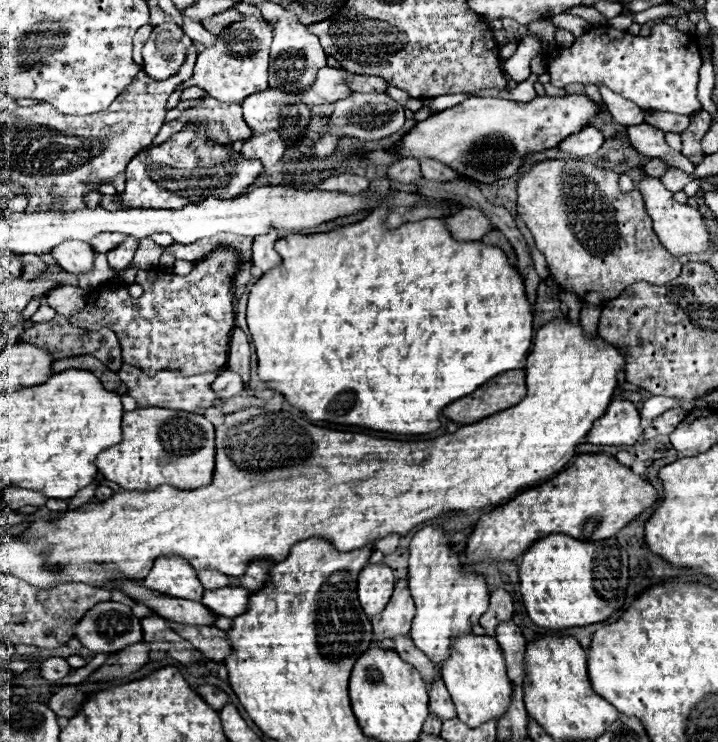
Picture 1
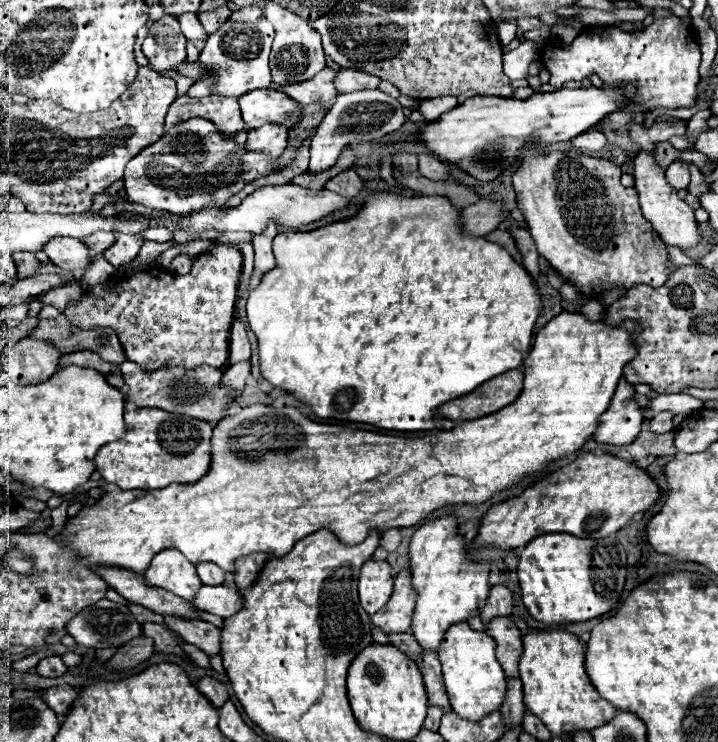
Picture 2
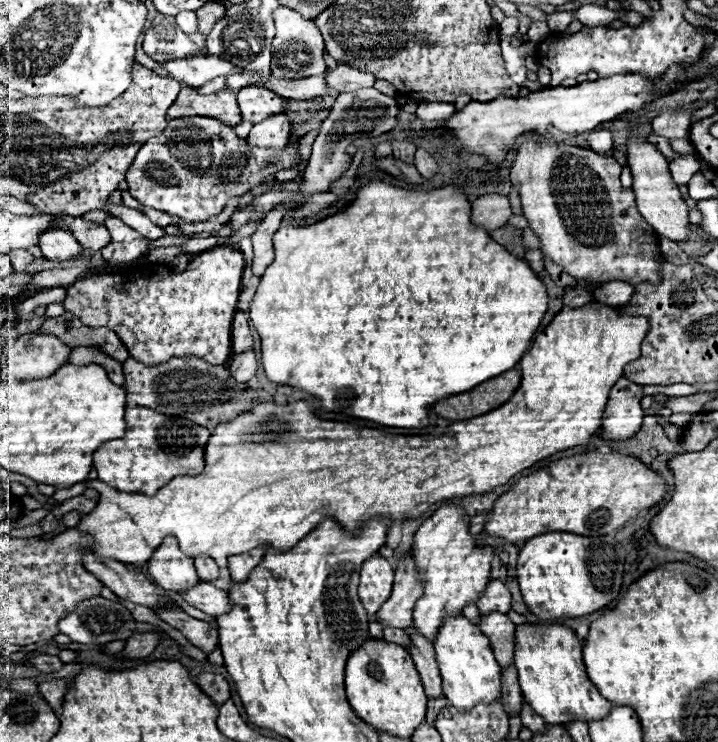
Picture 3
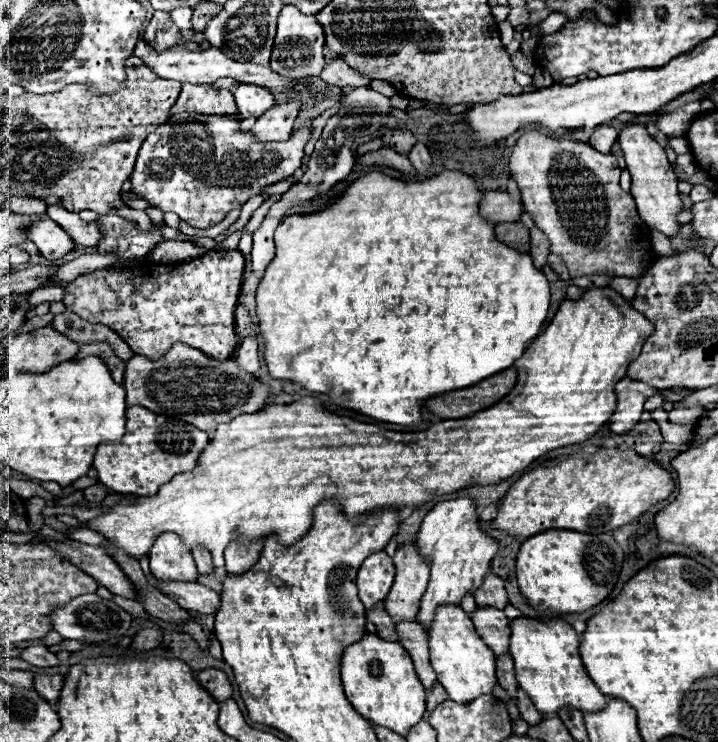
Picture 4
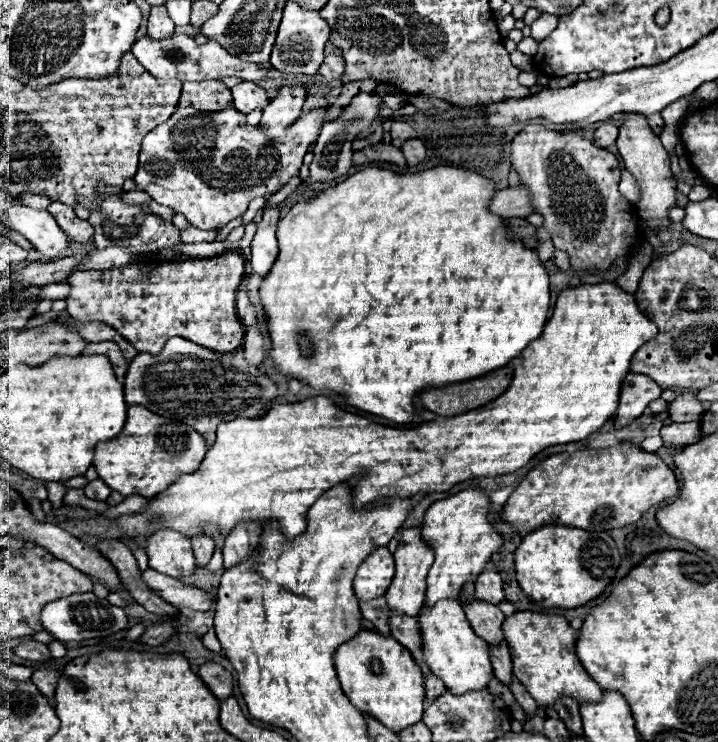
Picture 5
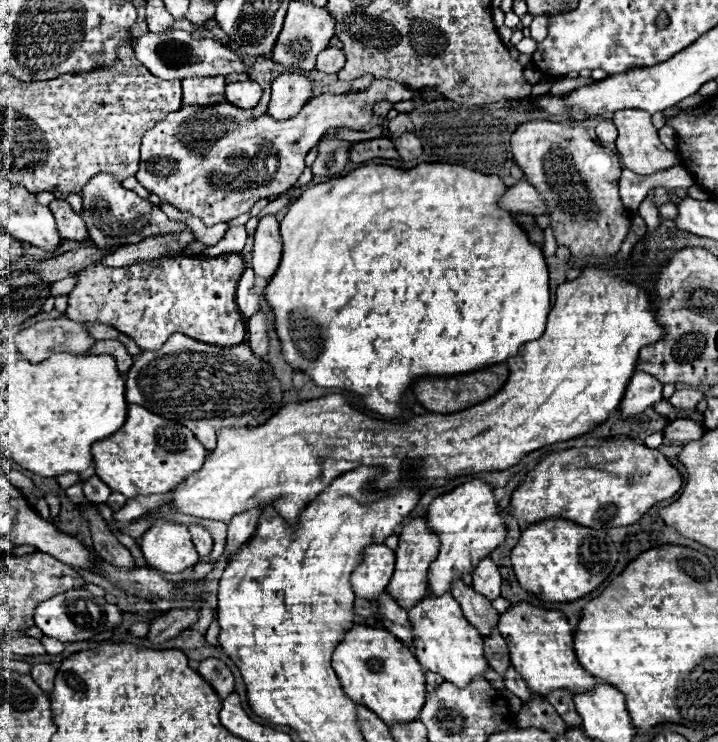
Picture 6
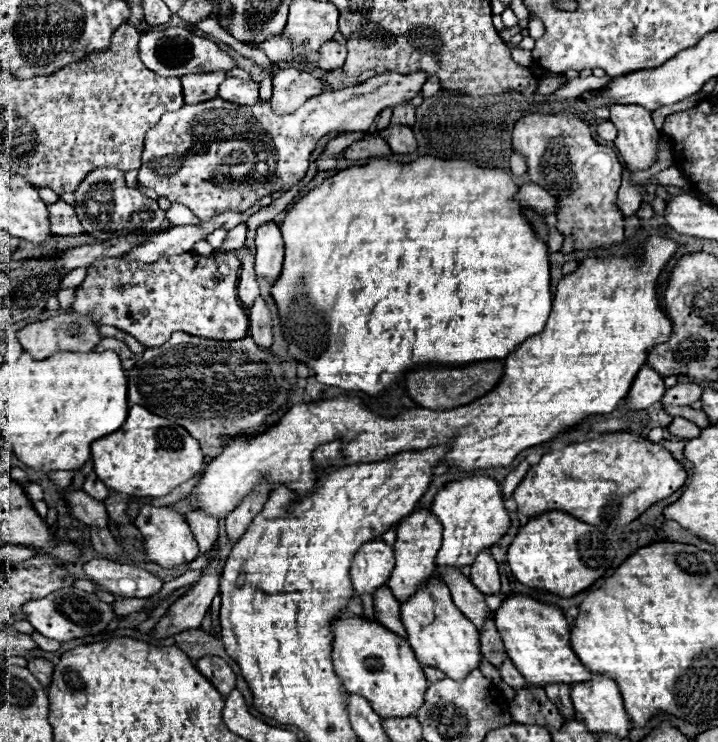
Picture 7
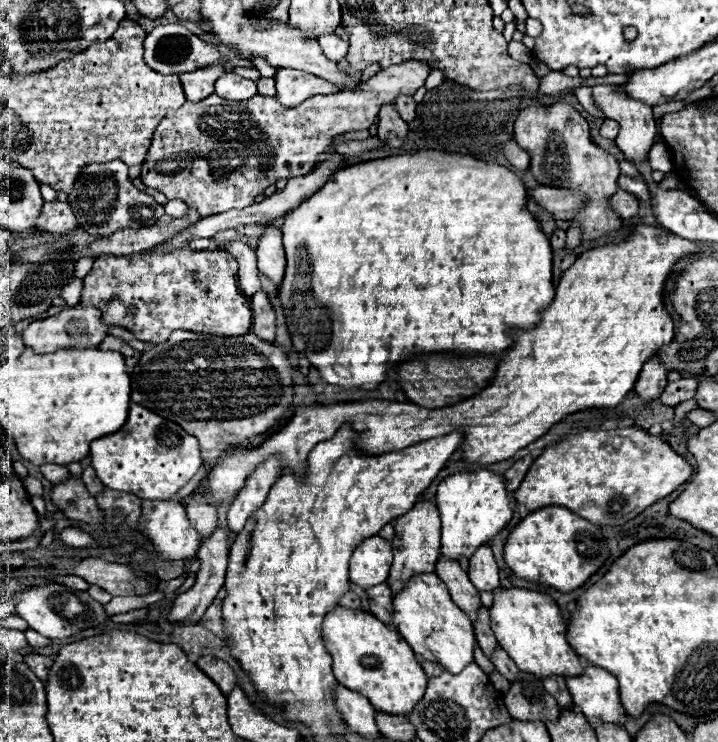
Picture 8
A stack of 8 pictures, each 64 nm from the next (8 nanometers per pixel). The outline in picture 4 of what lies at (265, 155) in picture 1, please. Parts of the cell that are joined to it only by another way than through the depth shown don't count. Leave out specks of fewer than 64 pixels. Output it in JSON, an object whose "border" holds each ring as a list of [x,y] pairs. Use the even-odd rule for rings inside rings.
{"border":[[[294,96],[286,104],[276,104],[276,108],[270,108],[264,116],[260,116],[256,120],[256,124],[252,126],[250,132],[260,142],[288,140],[288,136],[292,132],[292,124],[294,124],[294,120],[298,116],[298,110],[300,110],[298,96]]]}

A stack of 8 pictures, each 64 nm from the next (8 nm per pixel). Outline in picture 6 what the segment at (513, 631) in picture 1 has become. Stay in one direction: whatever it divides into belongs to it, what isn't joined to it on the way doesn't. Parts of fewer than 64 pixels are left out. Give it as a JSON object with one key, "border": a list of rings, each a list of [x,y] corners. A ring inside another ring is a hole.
{"border":[[[456,580],[456,584],[452,584],[452,596],[462,606],[466,620],[482,636],[490,636],[492,628],[496,628],[498,620],[500,620],[500,612],[496,612],[492,608],[492,602],[484,600],[480,594],[476,594],[472,588],[468,588],[462,580]]]}

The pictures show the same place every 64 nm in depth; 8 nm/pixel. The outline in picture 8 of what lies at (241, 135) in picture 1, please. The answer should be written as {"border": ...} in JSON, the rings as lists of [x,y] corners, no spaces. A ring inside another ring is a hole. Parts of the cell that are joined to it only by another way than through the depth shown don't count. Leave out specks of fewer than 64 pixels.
{"border":[[[212,64],[208,68],[200,68],[194,72],[186,72],[180,76],[184,94],[188,102],[196,102],[196,100],[204,100],[210,94],[214,94],[214,84],[216,80],[222,76],[226,68],[220,64]]]}

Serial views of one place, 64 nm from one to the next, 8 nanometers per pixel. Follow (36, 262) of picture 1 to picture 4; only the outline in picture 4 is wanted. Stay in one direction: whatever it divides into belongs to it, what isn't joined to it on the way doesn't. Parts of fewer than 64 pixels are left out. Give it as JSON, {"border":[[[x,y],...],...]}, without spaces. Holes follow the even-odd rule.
{"border":[[[8,248],[6,256],[8,256],[8,260],[10,260],[10,264],[12,264],[14,268],[20,266],[20,264],[26,264],[26,262],[30,260],[30,254],[26,254],[22,248]]]}

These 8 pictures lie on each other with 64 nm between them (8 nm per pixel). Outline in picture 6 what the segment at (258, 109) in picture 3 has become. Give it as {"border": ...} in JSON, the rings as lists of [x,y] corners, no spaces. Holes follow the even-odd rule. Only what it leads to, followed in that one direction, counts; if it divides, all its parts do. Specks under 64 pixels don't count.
{"border":[[[254,80],[226,84],[226,100],[238,108],[250,110],[260,102],[260,98],[262,98],[262,86]]]}

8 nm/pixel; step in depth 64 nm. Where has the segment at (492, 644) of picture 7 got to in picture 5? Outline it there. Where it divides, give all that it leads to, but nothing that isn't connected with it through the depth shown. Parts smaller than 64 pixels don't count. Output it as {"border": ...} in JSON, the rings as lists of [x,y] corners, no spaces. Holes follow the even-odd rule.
{"border":[[[506,644],[500,646],[490,646],[490,660],[492,660],[492,668],[494,668],[494,676],[510,686],[512,682],[512,660],[510,660],[510,652]]]}

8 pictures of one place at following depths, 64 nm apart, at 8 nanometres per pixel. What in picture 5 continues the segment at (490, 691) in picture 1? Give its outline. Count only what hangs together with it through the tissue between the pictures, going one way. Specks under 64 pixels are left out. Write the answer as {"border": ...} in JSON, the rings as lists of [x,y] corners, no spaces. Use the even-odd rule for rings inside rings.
{"border":[[[440,600],[432,608],[422,608],[416,620],[420,622],[422,628],[424,662],[454,696],[488,688],[490,680],[494,678],[488,644],[474,634],[464,614],[464,608],[460,606],[458,600]]]}

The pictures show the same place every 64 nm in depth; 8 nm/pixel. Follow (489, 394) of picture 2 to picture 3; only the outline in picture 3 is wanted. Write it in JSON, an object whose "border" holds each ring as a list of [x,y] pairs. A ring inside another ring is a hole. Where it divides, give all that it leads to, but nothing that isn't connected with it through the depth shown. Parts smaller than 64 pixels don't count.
{"border":[[[514,368],[500,376],[494,376],[480,386],[472,388],[470,392],[462,392],[450,398],[444,398],[434,404],[434,412],[448,420],[468,420],[482,416],[500,404],[508,402],[512,394],[518,390],[522,374]]]}

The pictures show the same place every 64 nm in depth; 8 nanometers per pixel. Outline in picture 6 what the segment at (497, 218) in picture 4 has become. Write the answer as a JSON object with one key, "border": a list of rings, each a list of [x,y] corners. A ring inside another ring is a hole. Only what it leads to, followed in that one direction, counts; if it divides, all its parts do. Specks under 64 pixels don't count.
{"border":[[[520,180],[514,186],[510,186],[504,192],[504,196],[498,200],[498,206],[502,210],[508,210],[510,214],[538,216],[546,212],[546,204],[540,200],[540,194],[526,180]]]}

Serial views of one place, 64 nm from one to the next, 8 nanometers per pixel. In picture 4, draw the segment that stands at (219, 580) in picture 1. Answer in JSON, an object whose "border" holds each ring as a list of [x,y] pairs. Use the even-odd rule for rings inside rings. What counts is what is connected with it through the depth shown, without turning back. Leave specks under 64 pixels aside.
{"border":[[[194,550],[192,552],[194,560],[196,560],[196,566],[198,566],[198,572],[200,574],[212,574],[214,572],[214,564],[212,564],[212,556],[208,554],[208,550]]]}

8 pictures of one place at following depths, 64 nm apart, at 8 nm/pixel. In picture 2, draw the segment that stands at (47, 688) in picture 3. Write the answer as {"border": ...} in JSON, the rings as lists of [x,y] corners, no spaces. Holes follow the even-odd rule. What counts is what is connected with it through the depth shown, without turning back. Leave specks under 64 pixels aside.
{"border":[[[62,684],[62,686],[56,686],[56,688],[48,688],[44,692],[44,700],[46,704],[56,712],[56,714],[68,714],[70,706],[74,704],[72,700],[78,698],[78,690],[68,686],[68,684]]]}

